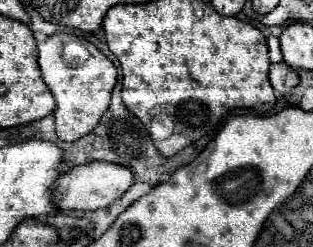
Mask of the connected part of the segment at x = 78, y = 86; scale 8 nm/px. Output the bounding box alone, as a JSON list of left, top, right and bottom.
[37,33,117,141]

